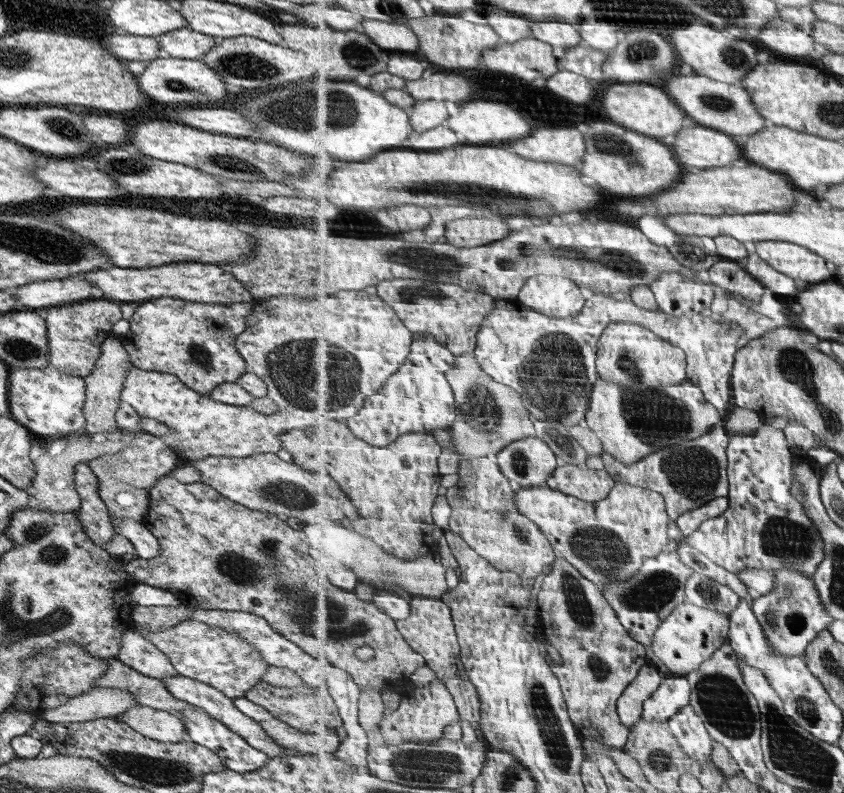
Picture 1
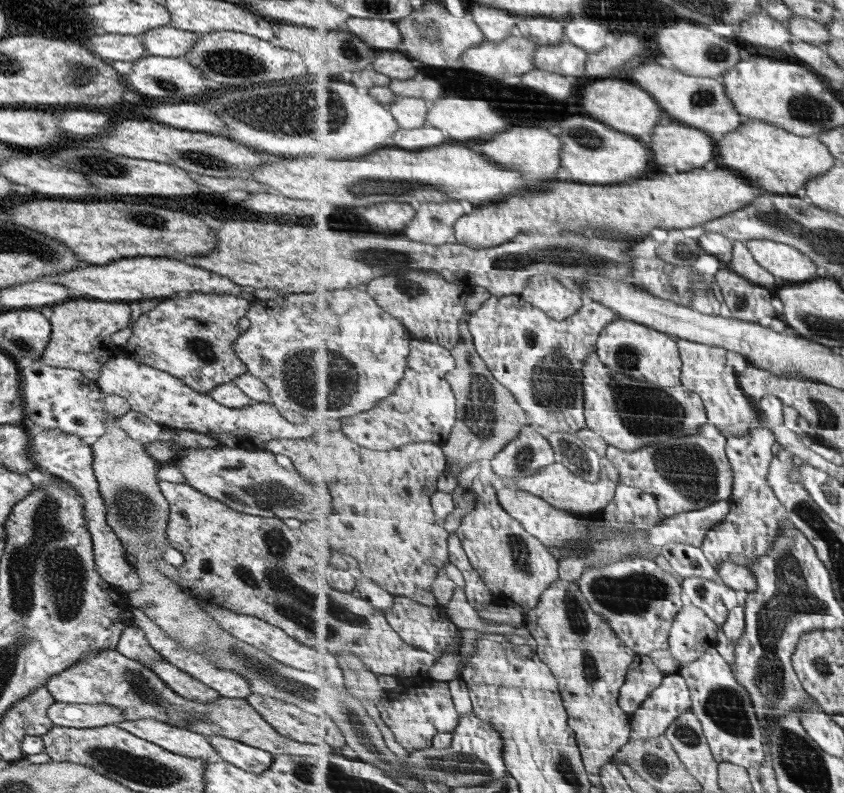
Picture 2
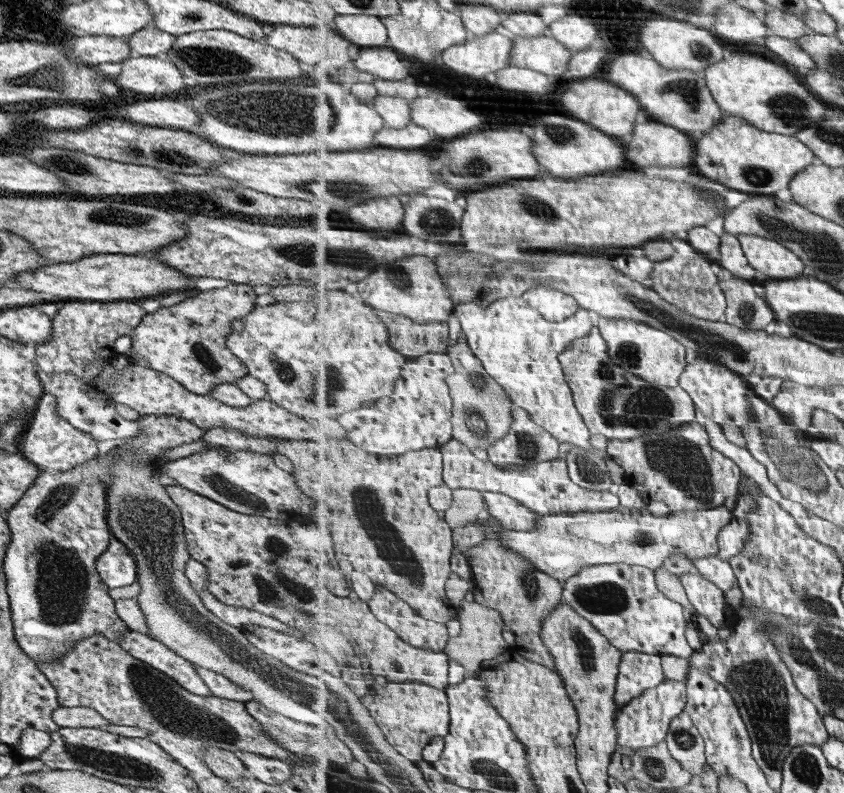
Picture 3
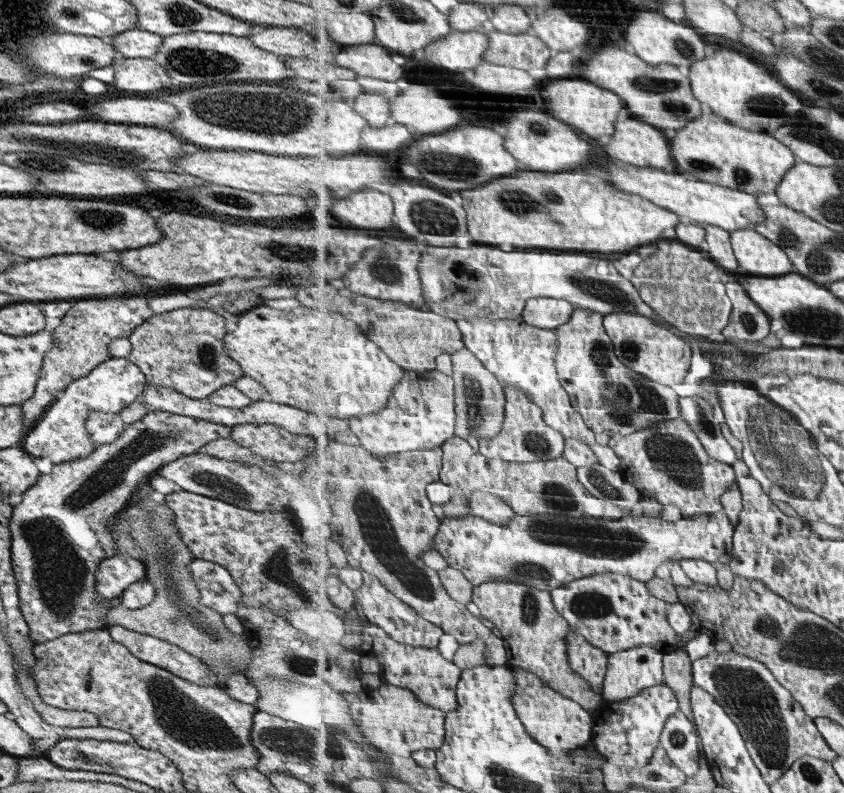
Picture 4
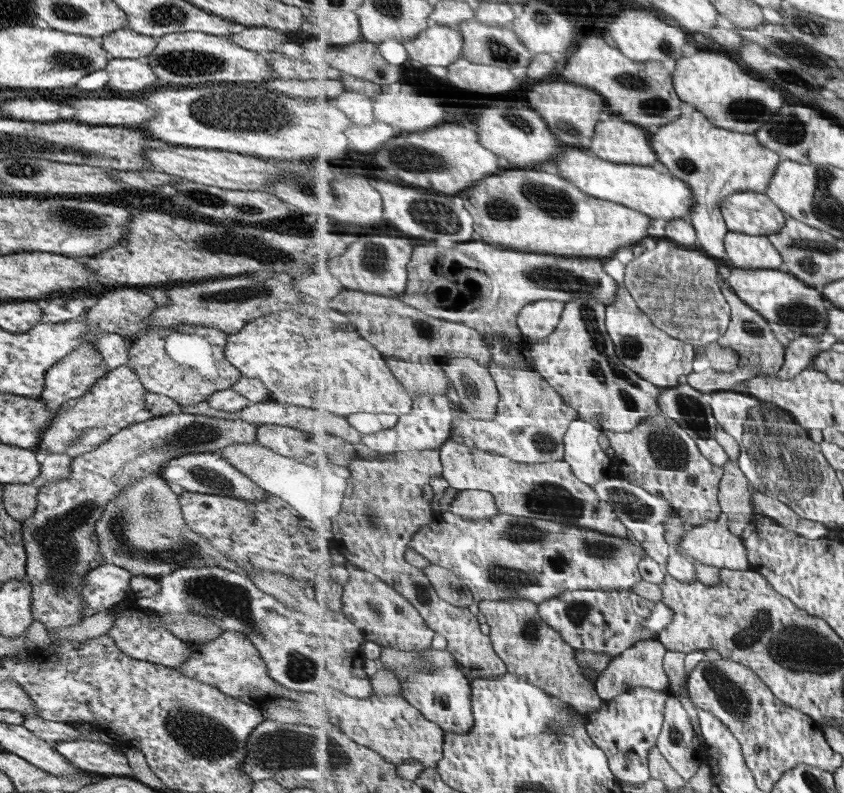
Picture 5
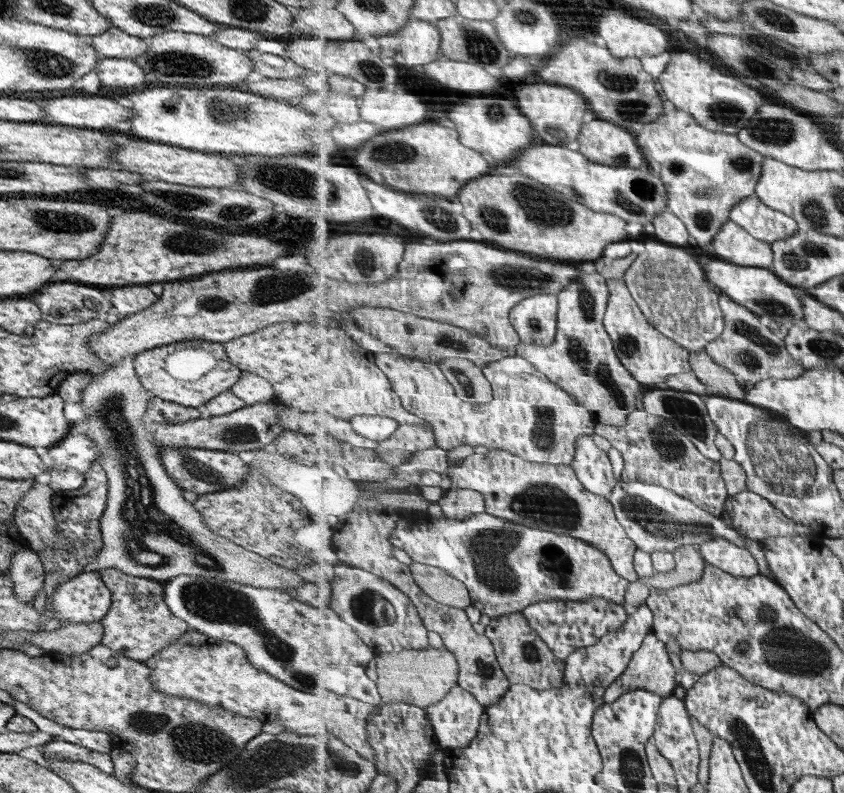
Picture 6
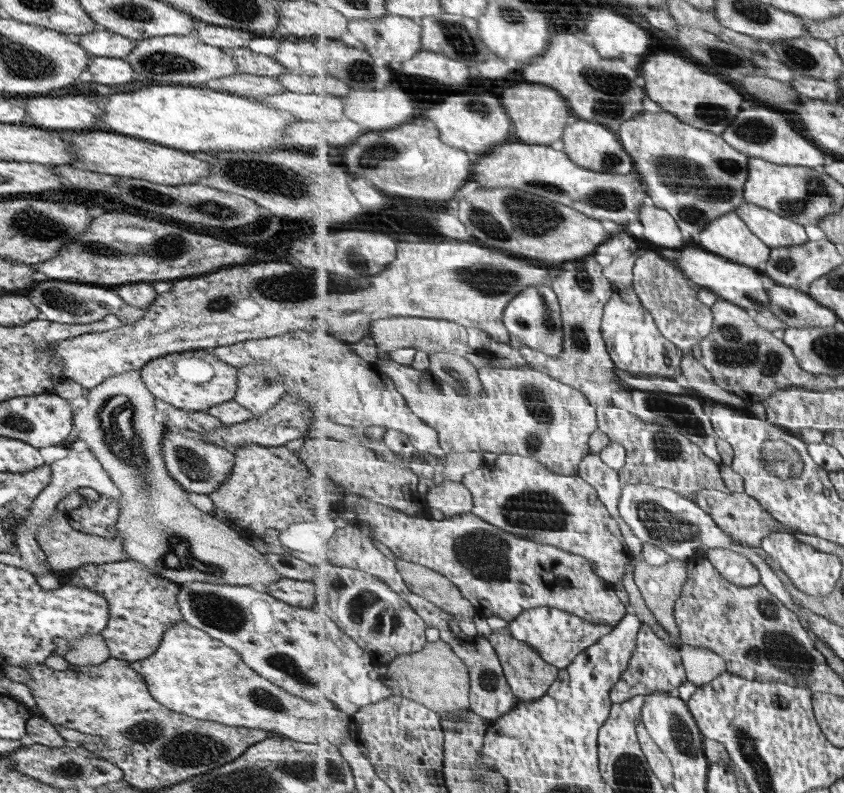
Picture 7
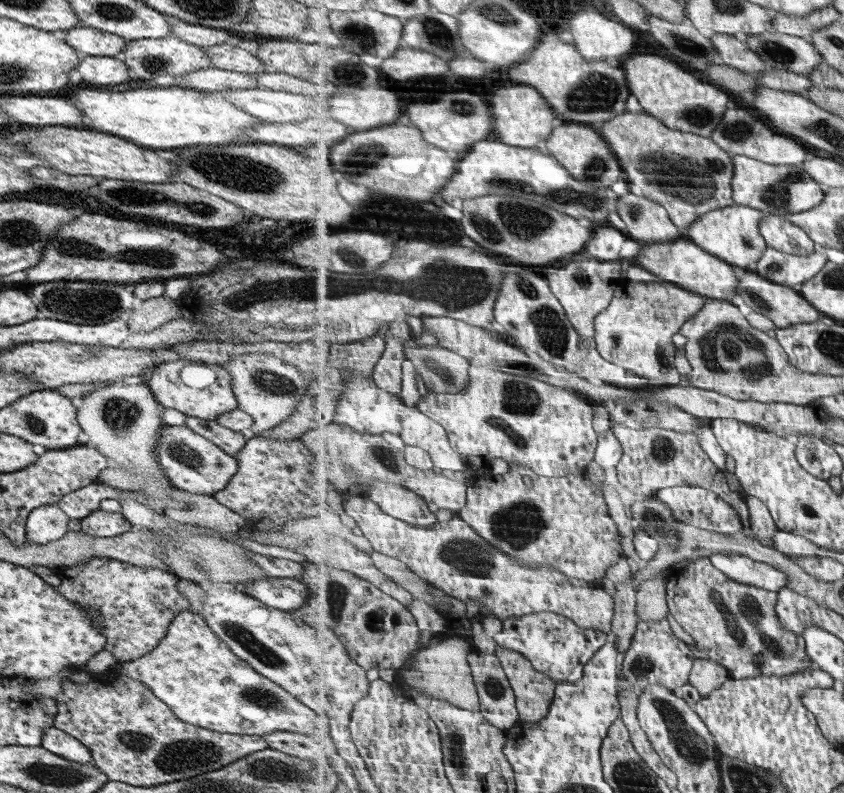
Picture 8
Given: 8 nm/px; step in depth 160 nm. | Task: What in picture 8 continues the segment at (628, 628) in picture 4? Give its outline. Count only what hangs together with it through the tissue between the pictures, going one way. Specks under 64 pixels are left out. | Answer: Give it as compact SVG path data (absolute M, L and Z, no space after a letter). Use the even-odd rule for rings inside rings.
M543 611L504 620L502 630L492 638L496 647L505 647L524 654L539 672L552 676L557 682L576 683L583 678L584 666L611 637L597 629L581 628L568 616Z

